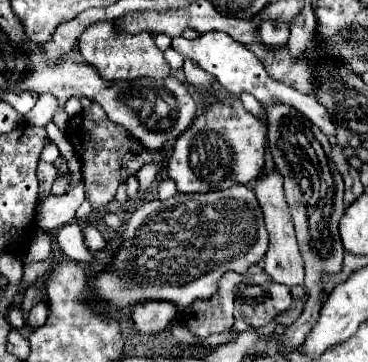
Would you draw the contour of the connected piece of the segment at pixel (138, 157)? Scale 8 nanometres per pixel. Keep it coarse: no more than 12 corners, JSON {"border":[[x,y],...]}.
{"border":[[95,104],[70,118],[95,210],[161,158]]}

